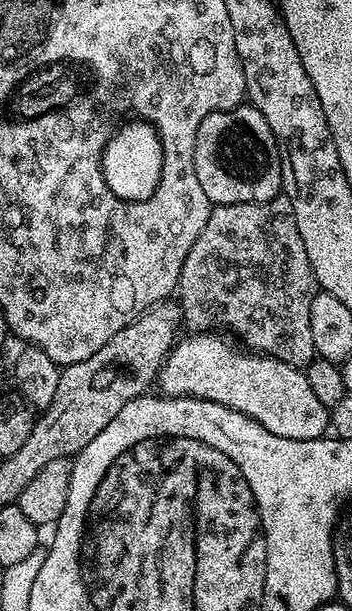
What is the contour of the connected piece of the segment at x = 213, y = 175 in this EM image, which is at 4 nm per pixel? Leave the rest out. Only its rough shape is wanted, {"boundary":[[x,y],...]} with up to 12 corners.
{"boundary":[[249,105],[213,111],[196,133],[211,204],[282,191],[268,121]]}

